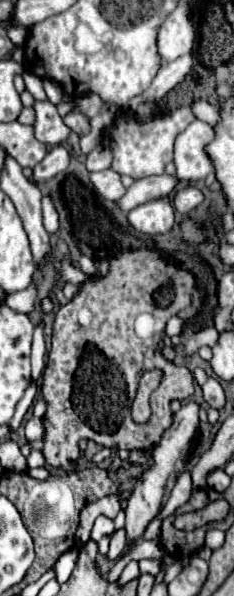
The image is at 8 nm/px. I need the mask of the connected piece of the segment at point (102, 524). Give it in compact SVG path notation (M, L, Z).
M99 516L91 530L91 540L99 542L103 536L109 536L109 534L113 534L113 520L109 520L107 516Z

